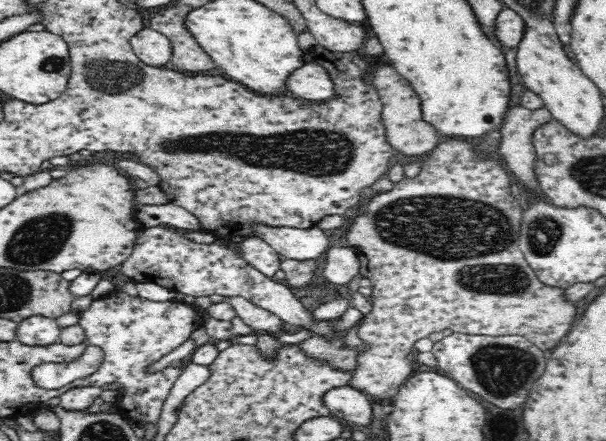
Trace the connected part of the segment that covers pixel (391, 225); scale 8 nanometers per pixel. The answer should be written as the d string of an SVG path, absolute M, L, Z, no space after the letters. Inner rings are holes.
M448 137L444 142L436 145L436 148L426 154L423 159L422 168L414 178L404 177L396 182L392 190L381 193L373 193L370 202L366 204L366 212L356 216L352 222L345 222L346 237L340 240L336 246L346 246L356 249L360 257L359 273L364 279L371 281L372 295L370 303L372 310L361 318L361 324L357 335L364 341L361 353L357 356L356 368L353 370L352 378L348 380L348 385L359 391L365 390L370 393L380 403L390 402L398 389L412 375L414 363L408 359L414 345L418 340L429 338L432 332L442 332L450 328L453 332L462 334L484 334L485 336L520 336L532 342L537 348L549 352L558 346L559 342L568 336L575 320L578 318L577 308L574 303L566 301L564 290L548 287L542 281L537 280L536 273L524 258L520 250L520 227L523 210L520 202L512 196L510 184L513 181L512 175L506 172L506 167L502 165L496 154L482 155L476 151L478 140L462 139L460 137Z

